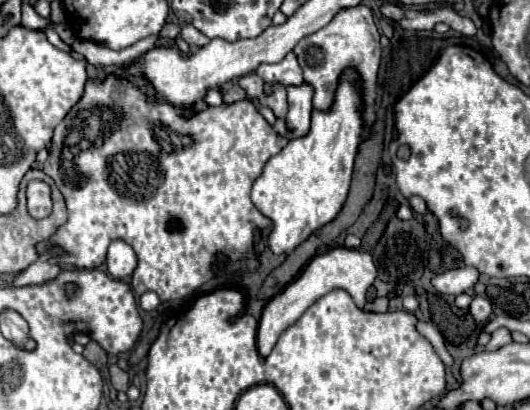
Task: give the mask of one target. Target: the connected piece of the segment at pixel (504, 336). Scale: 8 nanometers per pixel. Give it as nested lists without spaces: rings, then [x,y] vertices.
[[[497,328],[493,334],[491,334],[491,340],[487,342],[487,350],[497,350],[497,348],[501,348],[501,346],[505,346],[505,344],[509,344],[511,342],[511,332],[507,330],[507,328]]]

